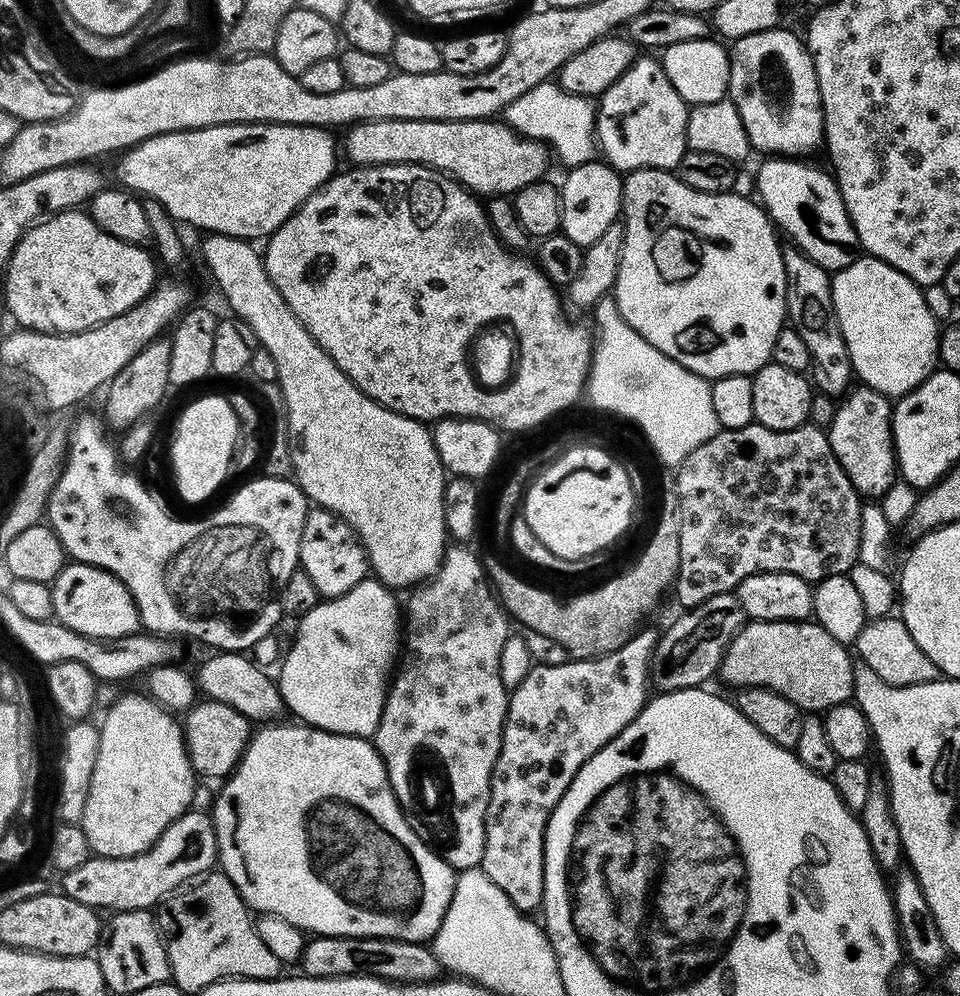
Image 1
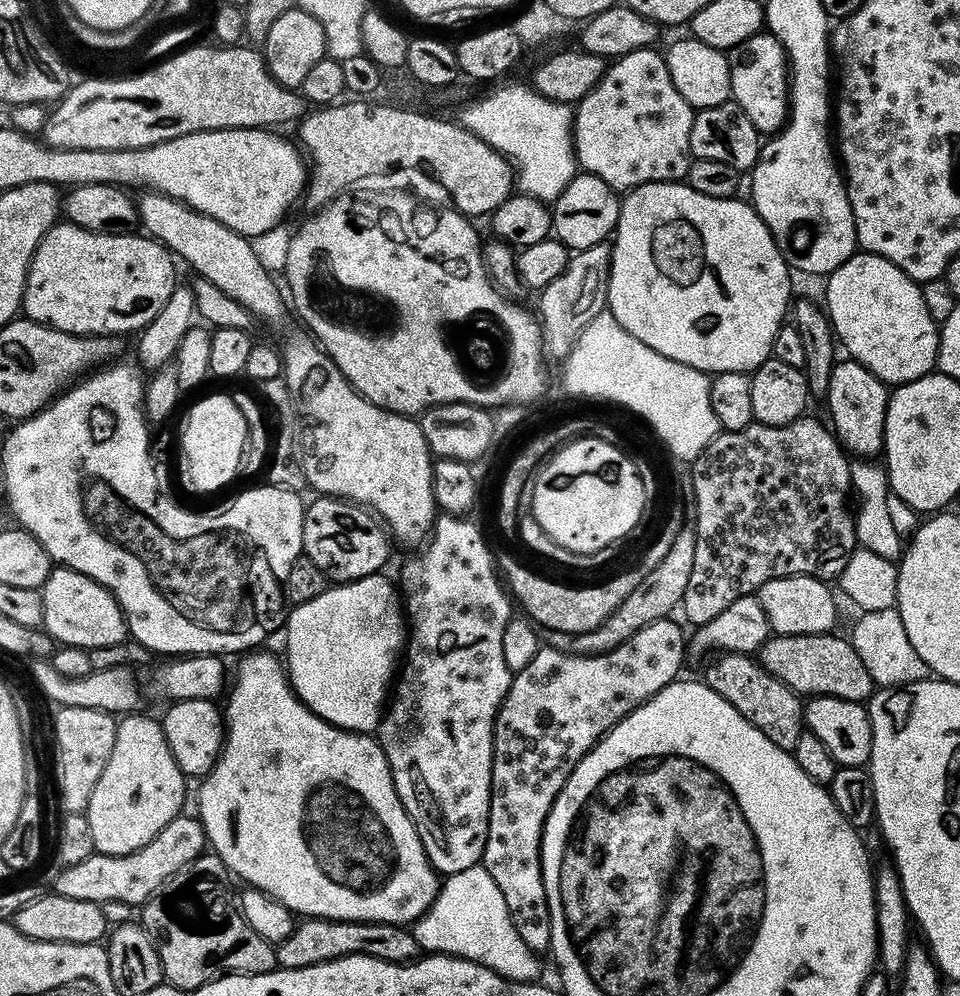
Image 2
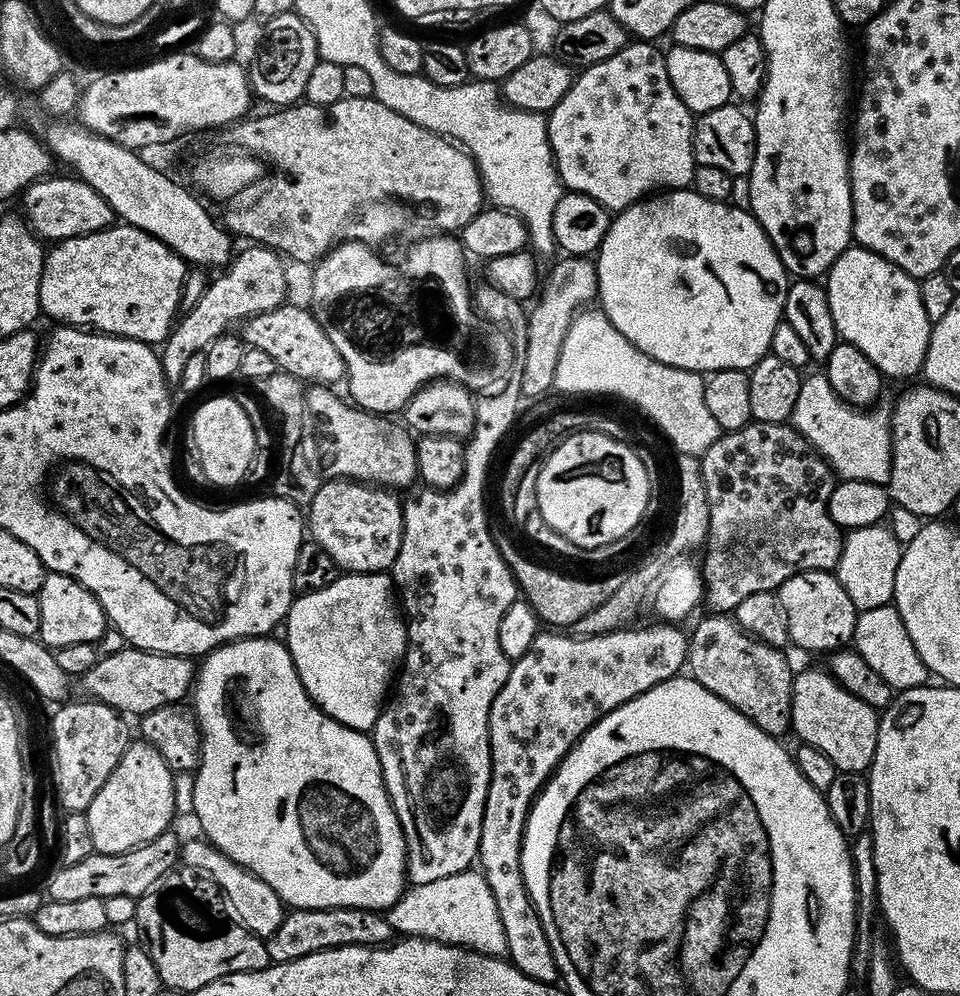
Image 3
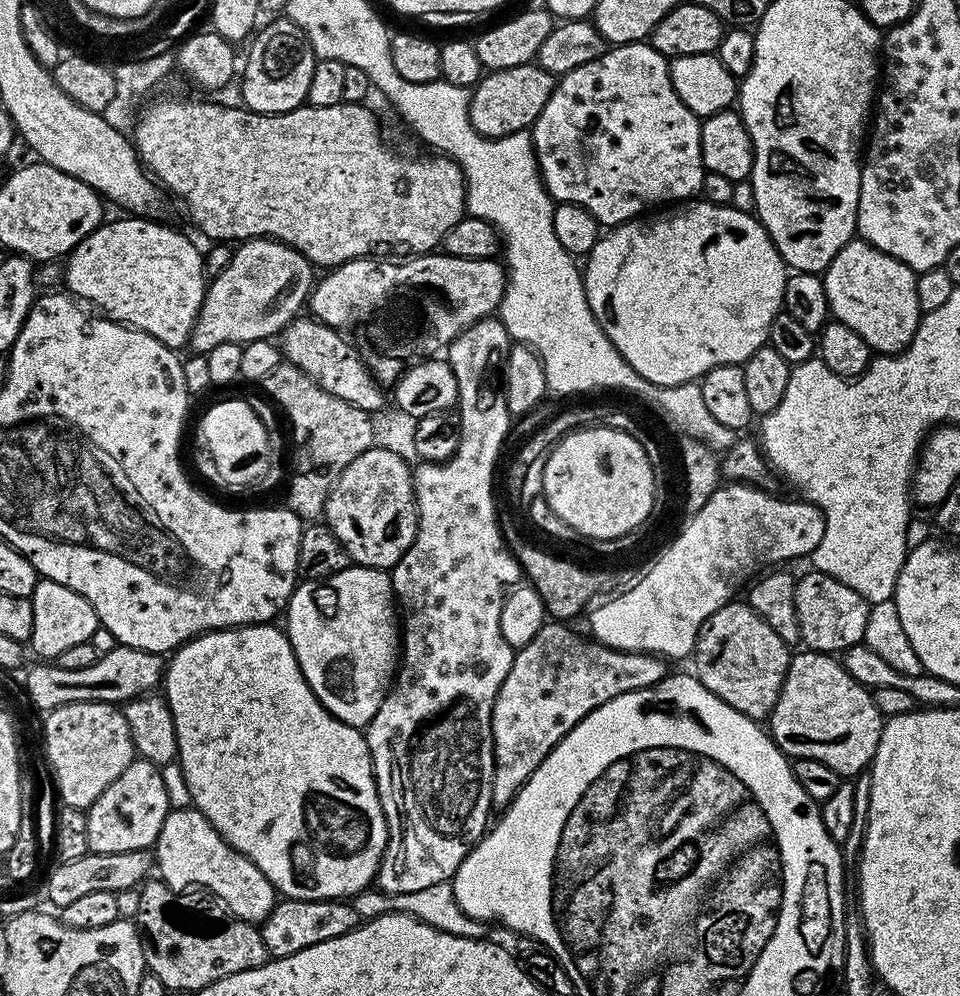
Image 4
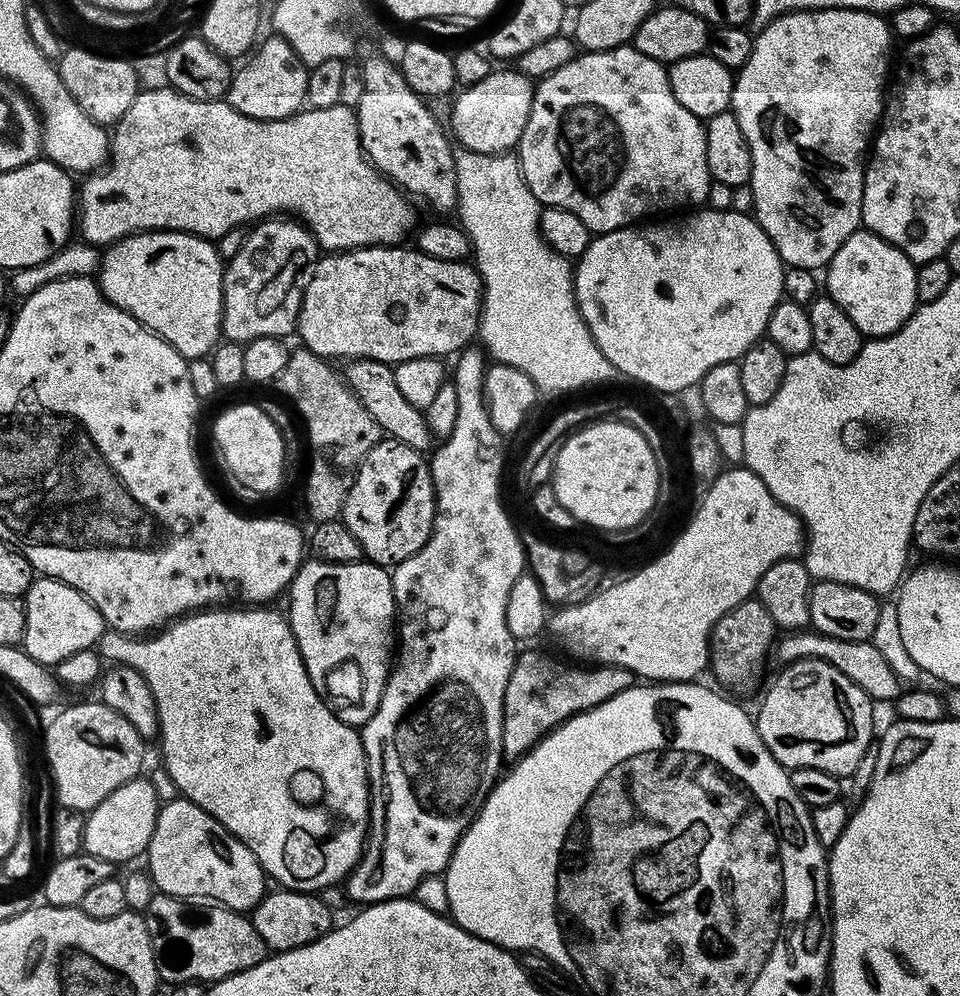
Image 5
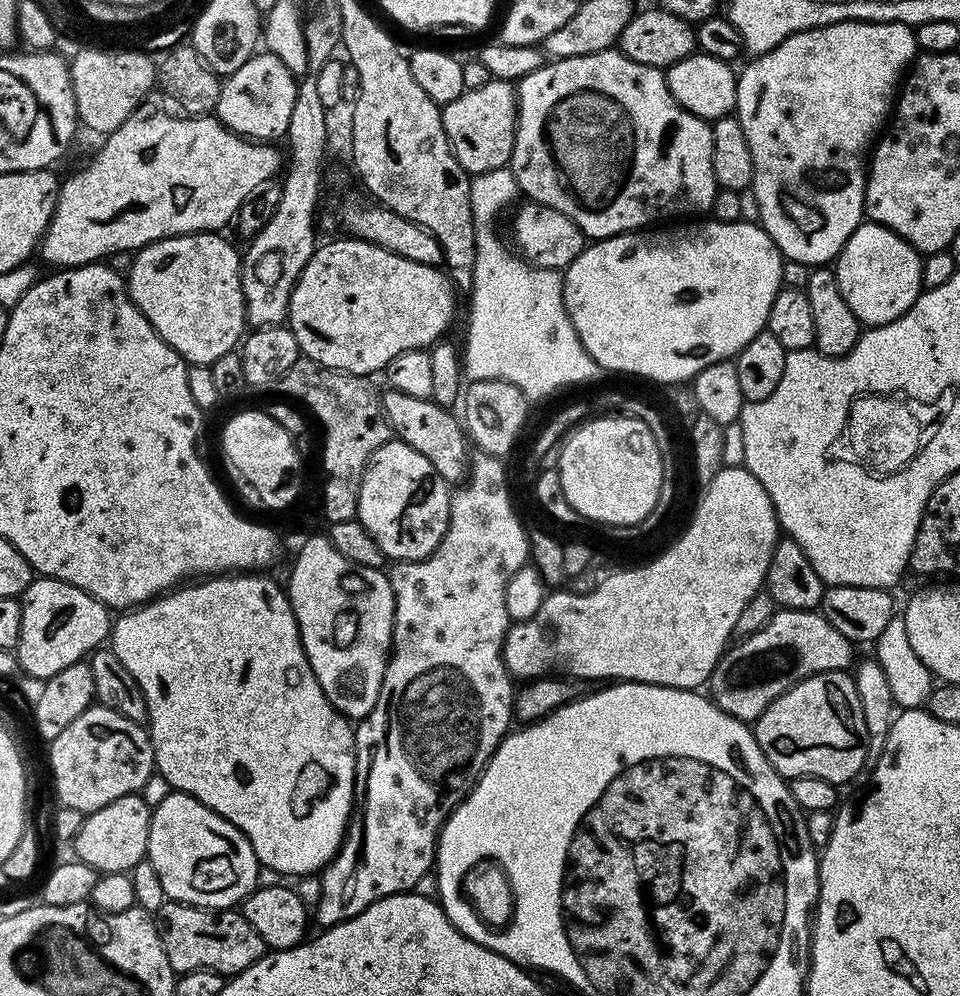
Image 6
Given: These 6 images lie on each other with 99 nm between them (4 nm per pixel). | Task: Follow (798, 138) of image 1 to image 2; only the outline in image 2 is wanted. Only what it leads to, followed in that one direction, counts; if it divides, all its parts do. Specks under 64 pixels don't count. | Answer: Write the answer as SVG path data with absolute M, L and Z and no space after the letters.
M771 34L746 38L730 52L731 99L750 118L761 134L775 134L788 118L790 103L790 69L784 47Z

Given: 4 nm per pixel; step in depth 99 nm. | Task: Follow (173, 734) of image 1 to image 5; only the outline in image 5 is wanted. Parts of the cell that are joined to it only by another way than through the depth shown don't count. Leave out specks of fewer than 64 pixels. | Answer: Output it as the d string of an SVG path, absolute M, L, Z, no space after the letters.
M137 778L118 786L110 798L87 813L84 821L83 851L90 856L109 860L112 865L120 866L123 860L132 860L135 856L143 857L148 850L148 843L154 834L156 819L162 807L162 799L156 788L145 778Z

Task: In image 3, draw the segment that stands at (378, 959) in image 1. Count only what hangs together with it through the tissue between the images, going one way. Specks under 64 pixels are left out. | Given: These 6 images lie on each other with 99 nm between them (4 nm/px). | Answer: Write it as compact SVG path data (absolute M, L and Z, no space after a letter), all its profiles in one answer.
M292 908L285 915L282 926L264 940L268 959L272 964L294 962L306 954L318 954L331 948L345 948L351 944L384 946L394 933L387 915L370 908Z

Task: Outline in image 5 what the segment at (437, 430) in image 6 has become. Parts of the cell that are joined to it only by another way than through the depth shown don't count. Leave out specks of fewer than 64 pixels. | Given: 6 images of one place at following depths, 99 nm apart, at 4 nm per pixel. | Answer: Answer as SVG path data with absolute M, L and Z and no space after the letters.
M350 360L345 368L348 369L343 369L344 379L347 380L353 394L360 399L362 406L370 410L370 415L374 422L378 422L381 433L419 452L427 453L433 447L434 437L428 430L423 411L410 406L410 402L406 402L406 398L398 391L398 382L394 382L392 373L393 365L377 360Z

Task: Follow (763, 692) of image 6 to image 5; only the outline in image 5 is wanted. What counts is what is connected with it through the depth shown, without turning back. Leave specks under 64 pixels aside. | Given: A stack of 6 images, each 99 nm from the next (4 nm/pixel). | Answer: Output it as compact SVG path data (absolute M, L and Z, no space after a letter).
M801 630L781 635L774 648L774 656L775 659L777 656L780 662L794 660L830 662L834 670L842 670L842 674L846 674L846 678L850 678L850 682L854 682L874 702L894 702L904 691L903 683L871 641L846 642L846 638L830 638L815 630Z

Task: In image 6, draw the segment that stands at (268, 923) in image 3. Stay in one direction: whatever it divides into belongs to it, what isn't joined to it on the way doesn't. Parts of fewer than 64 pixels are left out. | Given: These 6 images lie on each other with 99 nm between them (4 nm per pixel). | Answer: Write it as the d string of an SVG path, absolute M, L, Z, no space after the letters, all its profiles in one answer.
M175 790L167 793L160 805L152 808L152 821L148 835L147 859L158 873L162 890L166 890L168 900L178 904L193 904L195 908L232 910L244 901L257 887L261 863L256 859L250 842L226 818L214 814L202 802L184 792Z

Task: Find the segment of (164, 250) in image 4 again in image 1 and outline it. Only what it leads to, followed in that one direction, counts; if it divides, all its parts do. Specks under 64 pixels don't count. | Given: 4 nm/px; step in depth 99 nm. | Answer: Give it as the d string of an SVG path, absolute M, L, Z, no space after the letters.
M84 210L49 215L16 243L4 276L4 304L21 329L51 333L88 331L138 306L158 284L157 261L147 247L127 244L102 230Z

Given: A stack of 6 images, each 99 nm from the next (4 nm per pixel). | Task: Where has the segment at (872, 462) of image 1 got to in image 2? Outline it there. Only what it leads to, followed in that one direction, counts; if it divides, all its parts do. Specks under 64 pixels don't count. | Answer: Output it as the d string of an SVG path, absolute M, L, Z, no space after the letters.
M851 358L837 359L830 374L826 397L830 427L837 440L853 457L876 458L884 451L884 427L890 393L889 385Z

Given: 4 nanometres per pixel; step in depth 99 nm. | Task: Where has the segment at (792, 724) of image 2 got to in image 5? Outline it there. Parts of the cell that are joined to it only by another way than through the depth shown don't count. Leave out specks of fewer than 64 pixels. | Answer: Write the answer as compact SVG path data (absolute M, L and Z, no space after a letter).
M755 598L743 600L734 610L730 610L718 622L708 640L708 668L712 676L721 684L721 689L732 692L746 692L759 682L764 672L764 663L778 640L778 629L774 618L766 611L766 606Z

